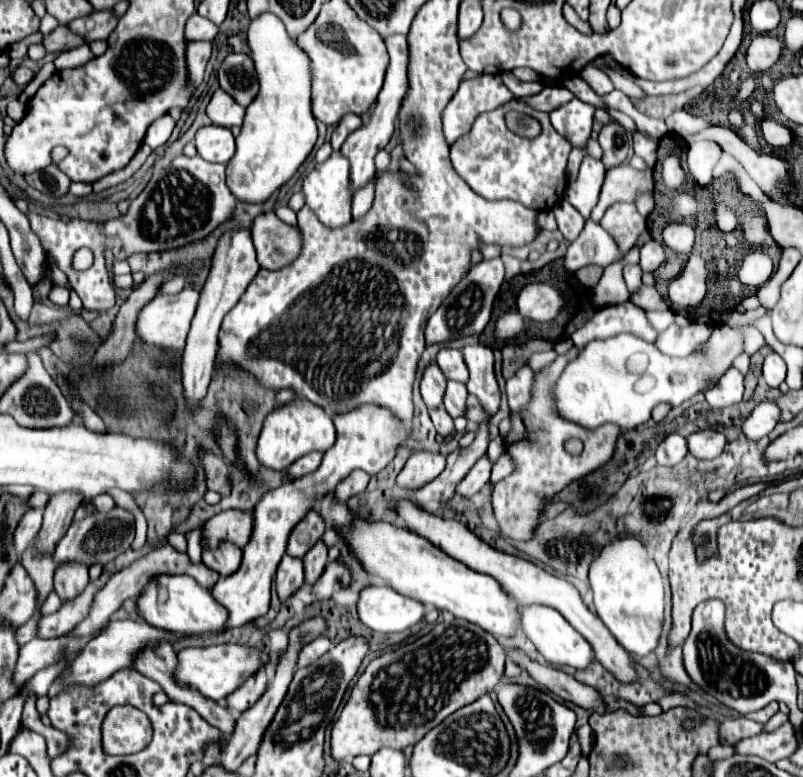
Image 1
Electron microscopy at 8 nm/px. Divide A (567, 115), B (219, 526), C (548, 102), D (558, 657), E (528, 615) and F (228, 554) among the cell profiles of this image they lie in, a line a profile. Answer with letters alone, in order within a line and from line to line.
A
B
C
D E
F

